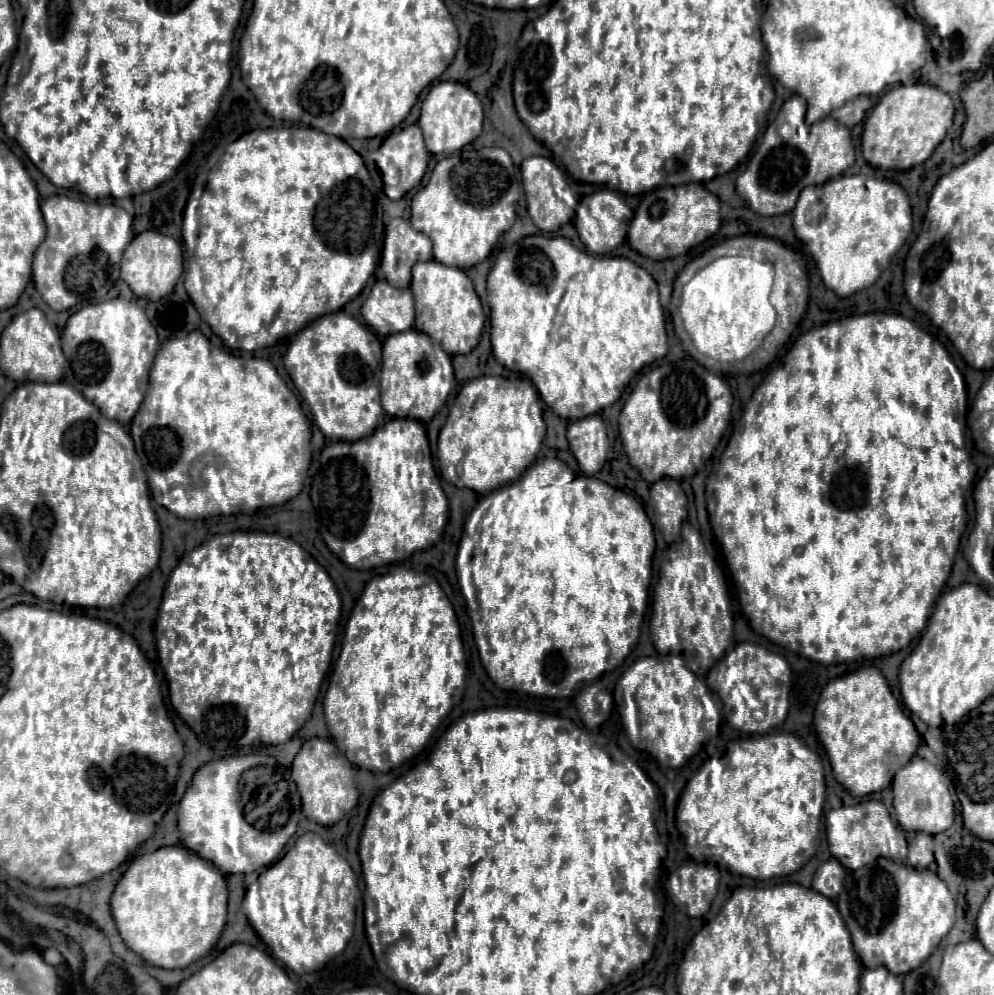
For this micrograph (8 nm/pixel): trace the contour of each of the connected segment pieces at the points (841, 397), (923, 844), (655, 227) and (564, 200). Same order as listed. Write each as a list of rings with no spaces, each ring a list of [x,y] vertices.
[[[866,313],[866,315],[852,315],[837,321],[829,322],[818,329],[812,329],[808,333],[804,333],[798,341],[794,341],[790,350],[782,358],[781,363],[772,369],[760,387],[754,391],[752,399],[746,405],[746,411],[733,427],[730,441],[728,441],[726,451],[724,451],[710,474],[706,485],[707,511],[710,518],[710,524],[716,539],[722,545],[722,553],[724,559],[728,563],[736,593],[738,593],[738,601],[740,607],[744,611],[744,615],[748,617],[752,629],[756,633],[760,633],[762,637],[794,651],[806,659],[824,663],[824,665],[836,665],[836,663],[844,663],[844,661],[858,661],[858,659],[876,659],[882,655],[890,655],[896,653],[904,647],[908,647],[908,643],[926,627],[926,621],[934,609],[934,604],[938,595],[942,592],[946,584],[946,579],[950,577],[950,569],[952,569],[952,561],[954,555],[958,551],[960,537],[966,529],[966,509],[964,509],[965,501],[962,488],[969,488],[973,485],[976,467],[964,447],[964,425],[961,425],[967,415],[968,402],[966,395],[966,383],[964,377],[951,359],[945,347],[932,335],[928,335],[926,331],[917,326],[914,321],[902,317],[902,315],[894,315],[894,313]]]
[[[918,833],[918,837],[914,839],[914,845],[910,845],[908,863],[914,869],[926,869],[932,861],[934,861],[934,855],[932,855],[932,839],[930,839],[930,835]]]
[[[700,183],[678,187],[658,187],[650,191],[636,209],[630,223],[628,243],[640,255],[662,261],[684,255],[688,249],[700,245],[720,229],[720,201],[714,193],[706,191]]]
[[[528,157],[522,163],[522,185],[528,201],[528,213],[538,229],[558,231],[562,225],[574,219],[579,199],[572,190],[564,191],[568,187],[565,173],[553,160],[546,157]]]

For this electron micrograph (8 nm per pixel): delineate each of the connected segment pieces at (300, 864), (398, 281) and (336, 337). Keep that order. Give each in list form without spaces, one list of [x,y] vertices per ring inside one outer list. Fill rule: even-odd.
[[[304,833],[282,859],[268,867],[257,882],[246,888],[242,909],[274,957],[300,975],[318,971],[324,963],[344,951],[354,931],[359,898],[357,880],[349,863],[336,853],[332,845],[324,843],[320,835]],[[272,887],[274,895],[270,895]],[[280,893],[288,895],[282,899]]]
[[[392,219],[385,227],[384,234],[376,278],[392,283],[392,287],[408,287],[412,279],[412,265],[424,259],[432,259],[432,241],[428,235],[412,229],[410,221],[406,219]]]
[[[336,311],[304,327],[292,341],[288,353],[284,355],[284,367],[288,369],[302,399],[310,405],[314,423],[328,441],[358,441],[362,437],[372,435],[372,431],[380,423],[380,357],[378,351],[374,353],[372,341],[376,341],[376,335],[366,325],[358,323],[344,311]]]

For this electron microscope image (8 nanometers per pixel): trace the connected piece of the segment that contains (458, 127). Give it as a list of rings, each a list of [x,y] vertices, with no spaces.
[[[440,81],[426,95],[426,99],[422,103],[422,113],[420,113],[418,125],[424,131],[426,149],[430,153],[450,155],[480,135],[482,121],[484,121],[482,103],[468,85],[462,85],[456,81]]]

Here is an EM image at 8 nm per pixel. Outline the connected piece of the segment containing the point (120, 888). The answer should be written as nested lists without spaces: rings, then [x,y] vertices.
[[[162,847],[136,857],[118,881],[110,907],[124,943],[162,969],[184,969],[202,959],[226,925],[226,878],[186,847]]]

